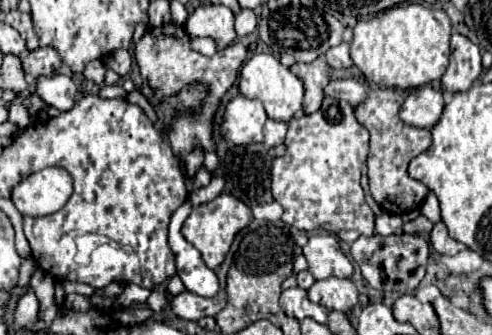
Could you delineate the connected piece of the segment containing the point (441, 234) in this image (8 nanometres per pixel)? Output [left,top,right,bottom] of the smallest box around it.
[429,221,465,255]

